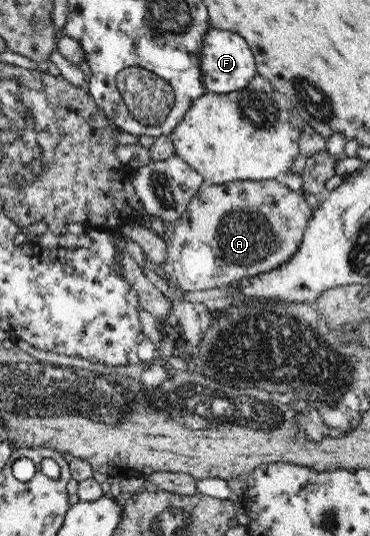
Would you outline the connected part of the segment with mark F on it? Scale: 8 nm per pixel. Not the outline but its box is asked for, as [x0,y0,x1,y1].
[199,26,256,94]

